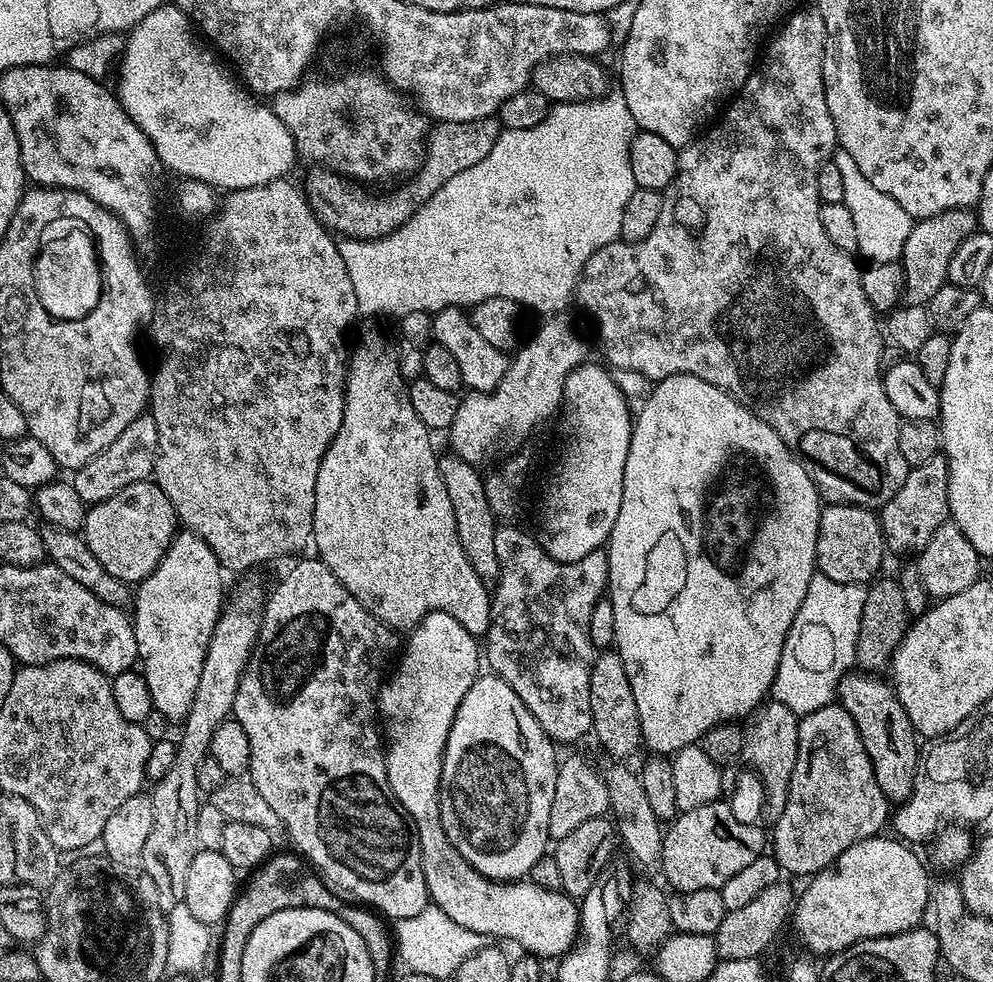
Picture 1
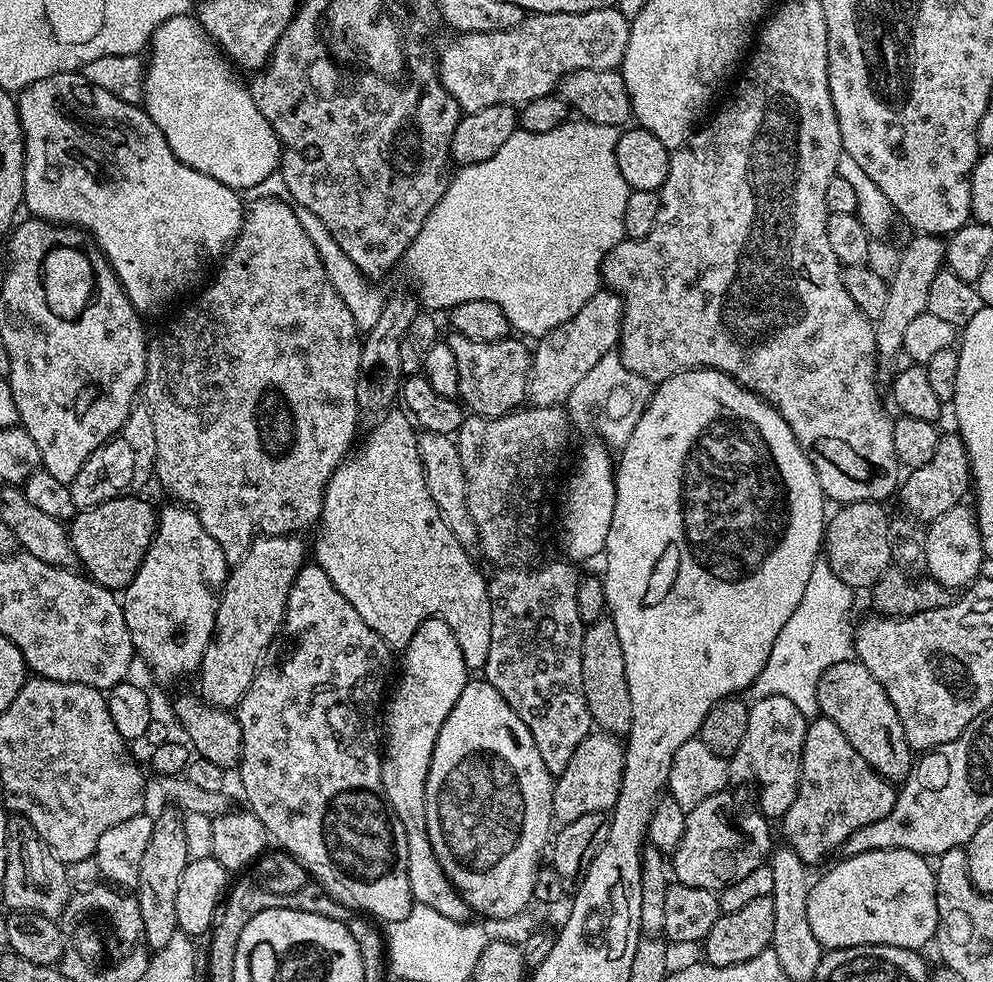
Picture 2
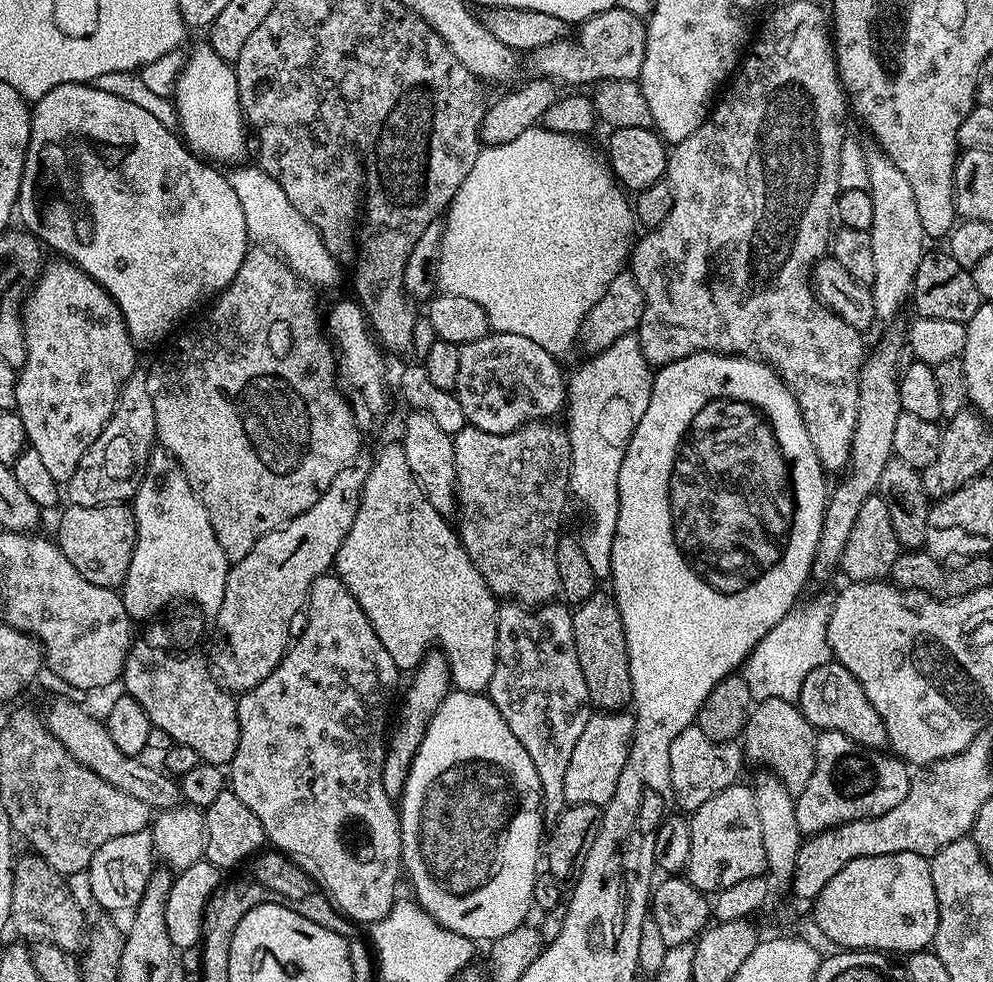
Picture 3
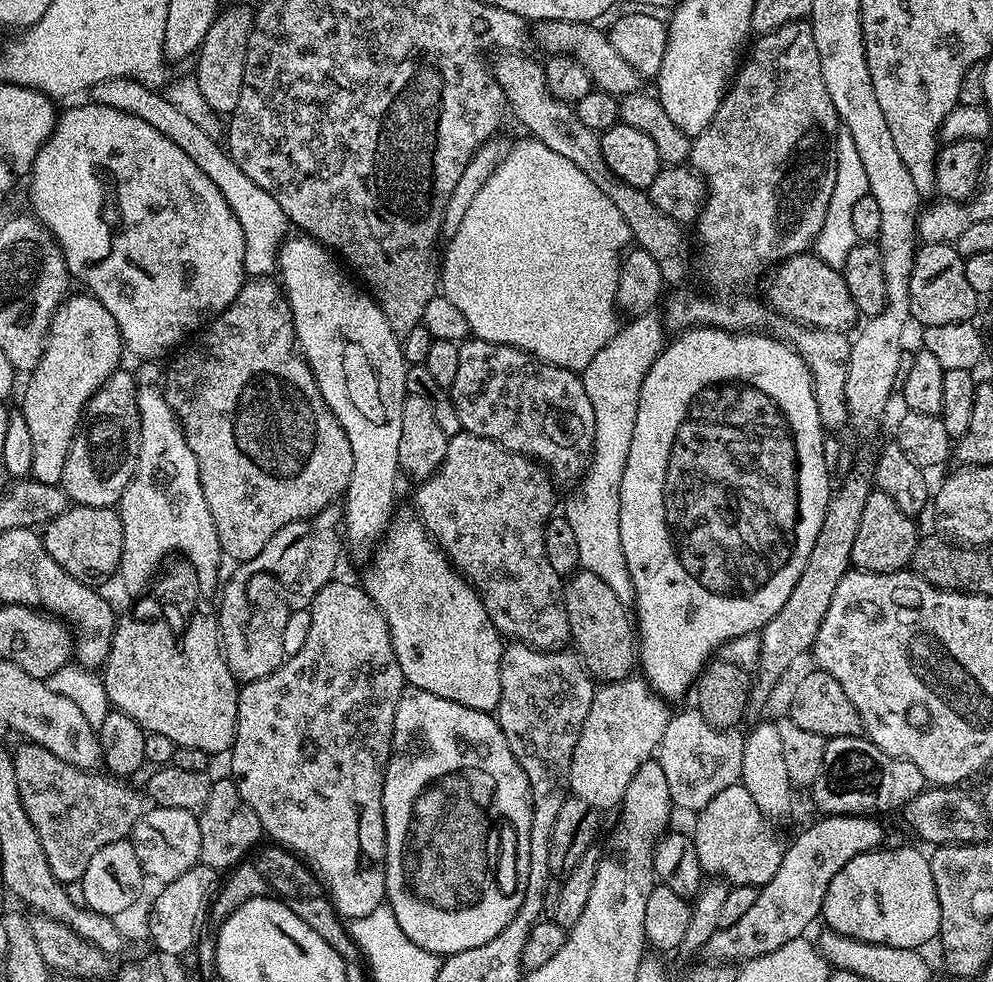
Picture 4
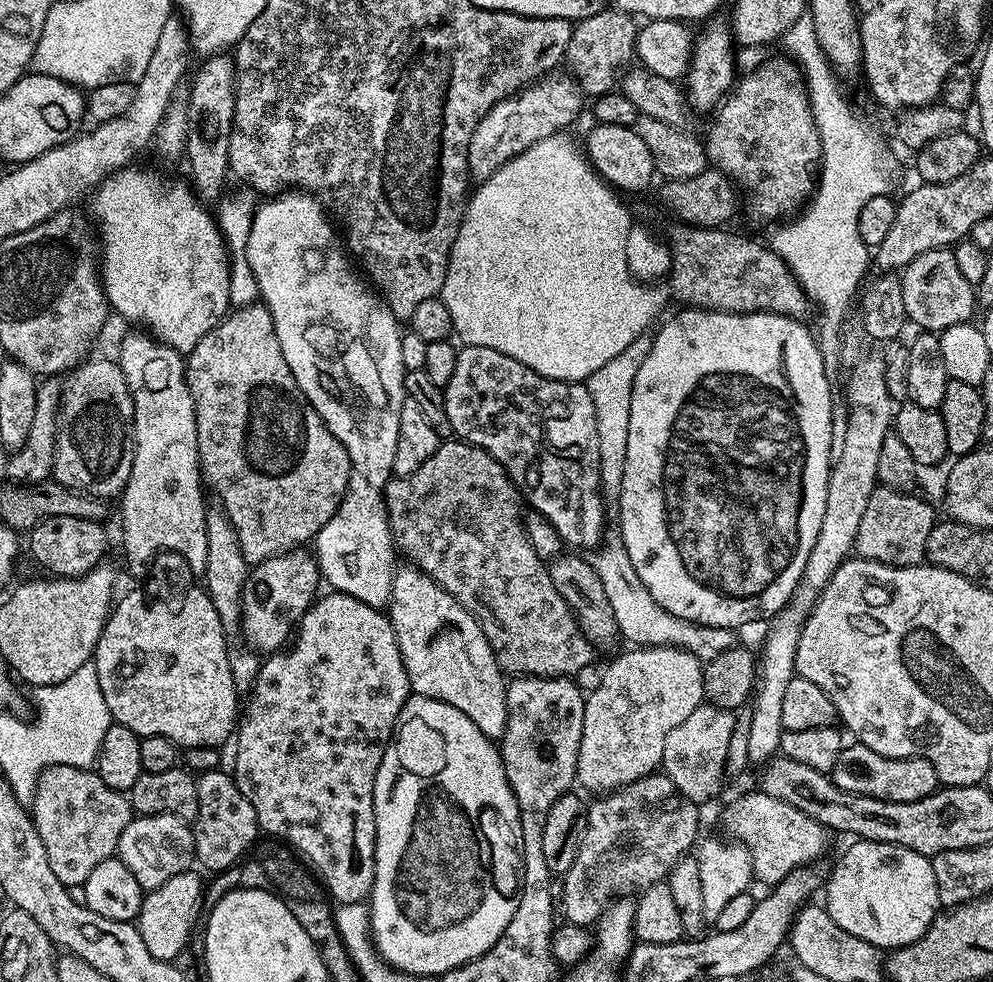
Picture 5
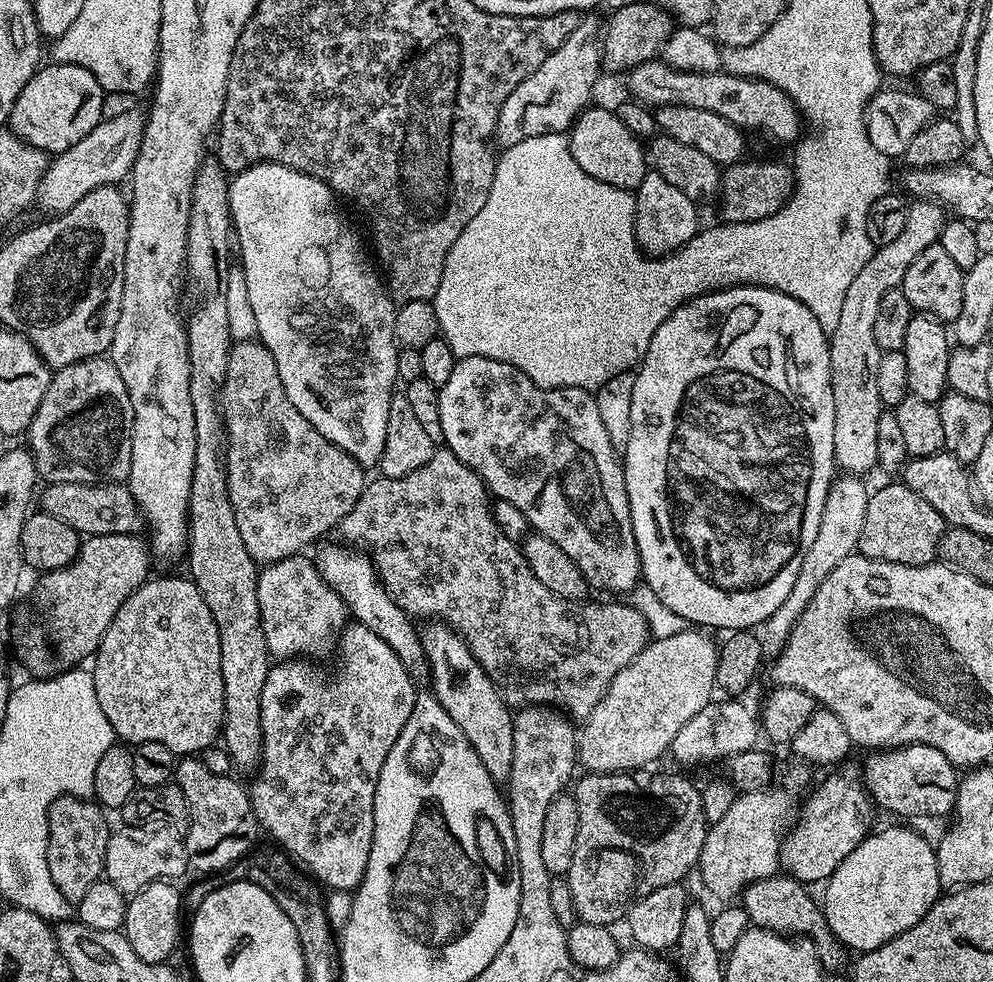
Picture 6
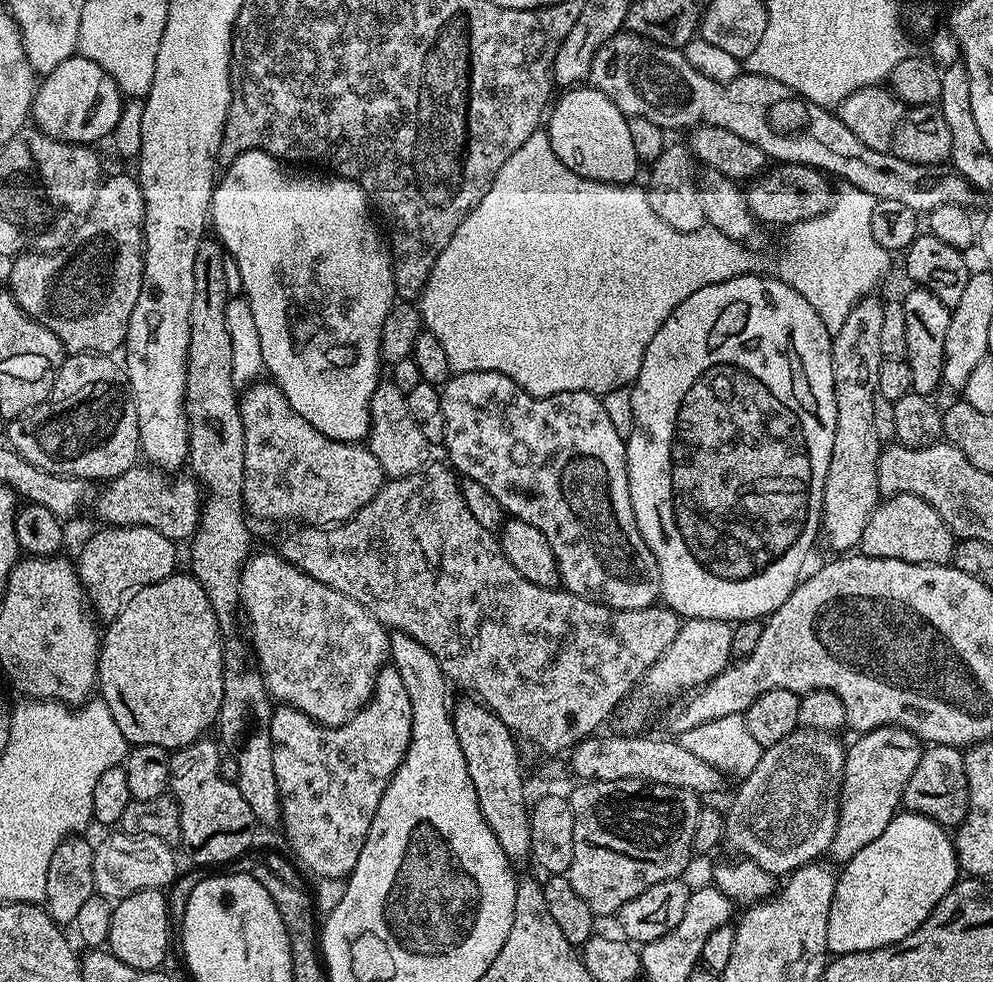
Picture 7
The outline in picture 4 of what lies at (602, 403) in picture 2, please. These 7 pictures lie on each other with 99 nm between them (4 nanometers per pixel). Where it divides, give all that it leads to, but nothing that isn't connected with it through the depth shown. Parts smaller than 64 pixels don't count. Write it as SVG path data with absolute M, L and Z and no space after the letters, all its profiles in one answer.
M653 310L641 316L632 316L629 324L617 327L616 332L590 358L588 365L582 369L582 379L586 386L586 395L594 406L594 440L592 442L592 458L588 461L588 471L579 481L576 493L568 500L568 505L562 508L562 514L574 529L574 538L578 541L578 558L580 568L590 574L598 574L614 595L618 602L625 606L631 605L636 599L632 586L632 575L626 566L626 554L622 554L622 530L620 529L620 495L622 494L622 474L626 474L626 458L630 458L630 438L634 438L634 422L638 418L638 398L642 394L642 382L660 357L660 351L665 346L666 325L659 311Z

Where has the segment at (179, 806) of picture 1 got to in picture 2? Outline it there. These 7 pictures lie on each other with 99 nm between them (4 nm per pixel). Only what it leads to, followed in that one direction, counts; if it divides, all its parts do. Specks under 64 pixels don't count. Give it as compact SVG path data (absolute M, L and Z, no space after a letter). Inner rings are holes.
M296 534L257 536L241 560L235 561L220 593L216 629L200 663L198 695L216 708L232 710L250 690L264 655L283 623L292 583L306 563L304 544ZM168 806L165 812L155 813L150 843L142 854L140 883L135 893L142 914L144 942L149 949L157 950L166 946L170 936L178 930L174 914L174 898L178 894L178 882L182 879L182 870L186 870L189 859L183 815L172 806Z

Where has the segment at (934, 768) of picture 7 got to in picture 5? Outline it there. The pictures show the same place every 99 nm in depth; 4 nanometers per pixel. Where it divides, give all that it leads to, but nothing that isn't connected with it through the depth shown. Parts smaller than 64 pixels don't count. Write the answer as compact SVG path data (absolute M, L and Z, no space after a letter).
M859 742L849 743L840 751L830 775L842 790L890 802L918 802L918 798L926 798L938 787L936 771L930 762L917 756L886 758L882 754L874 754L874 750Z

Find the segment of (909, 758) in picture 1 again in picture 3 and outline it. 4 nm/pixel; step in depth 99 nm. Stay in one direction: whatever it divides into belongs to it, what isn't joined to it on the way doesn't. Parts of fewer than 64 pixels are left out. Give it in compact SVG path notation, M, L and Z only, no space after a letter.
M829 662L818 666L818 670L810 670L810 674L806 674L806 682L802 682L798 707L806 722L810 722L817 730L846 734L846 738L869 750L884 750L889 747L886 726L882 718L878 718L878 710L870 706L866 690L862 690L858 678L854 678L846 666Z

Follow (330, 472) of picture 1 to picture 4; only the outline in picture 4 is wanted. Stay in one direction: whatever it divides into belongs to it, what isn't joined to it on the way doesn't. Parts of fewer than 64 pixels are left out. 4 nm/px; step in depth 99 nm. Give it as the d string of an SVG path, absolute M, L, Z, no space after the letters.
M412 514L399 516L387 525L383 533L384 544L375 545L376 553L364 572L362 587L366 594L370 594L374 606L382 610L382 618L386 618L390 642L394 646L398 666L402 666L404 679L413 688L470 706L470 710L495 713L500 701L500 663L505 641L486 614L486 606L475 588L457 572L419 519Z

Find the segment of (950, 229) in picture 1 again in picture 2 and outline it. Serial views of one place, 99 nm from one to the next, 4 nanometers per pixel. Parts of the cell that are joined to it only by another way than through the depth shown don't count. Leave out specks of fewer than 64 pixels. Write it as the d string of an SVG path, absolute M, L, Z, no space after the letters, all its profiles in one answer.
M916 234L913 240L900 252L900 261L896 264L892 276L888 280L886 306L882 306L882 314L874 318L874 338L876 339L876 355L881 361L892 360L904 350L904 335L910 322L928 310L930 285L934 282L934 274L945 267L945 241L938 236Z

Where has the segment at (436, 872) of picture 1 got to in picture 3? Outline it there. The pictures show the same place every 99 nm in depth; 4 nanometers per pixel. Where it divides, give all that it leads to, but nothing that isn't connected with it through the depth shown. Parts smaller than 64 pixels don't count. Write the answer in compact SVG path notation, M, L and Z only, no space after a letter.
M439 650L429 651L420 665L411 673L412 685L404 696L404 709L400 712L400 725L393 727L384 753L384 769L382 770L382 786L386 786L386 794L399 798L406 786L406 778L410 774L410 766L414 754L418 754L418 746L424 737L430 718L438 710L441 702L447 698L453 687L452 672L448 668L448 660Z

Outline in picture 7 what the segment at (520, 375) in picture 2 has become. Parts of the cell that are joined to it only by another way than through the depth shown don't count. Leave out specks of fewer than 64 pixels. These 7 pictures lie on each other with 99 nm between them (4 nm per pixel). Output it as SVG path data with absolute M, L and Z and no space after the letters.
M478 370L477 372L457 372L443 385L440 401L442 402L442 418L446 422L444 431L443 451L448 451L447 463L461 477L482 482L494 498L504 508L509 517L530 522L537 530L546 534L546 542L550 542L550 550L554 550L558 570L560 571L560 583L563 591L573 592L575 596L581 596L587 600L593 600L596 604L605 604L607 608L618 610L638 610L639 608L651 608L657 603L660 596L660 575L658 574L658 562L646 546L646 538L638 530L638 522L634 518L634 506L630 502L630 486L628 485L628 445L625 437L614 430L610 417L606 415L604 401L599 396L593 396L591 392L563 392L553 396L531 396L518 382L506 378L501 372L490 370Z

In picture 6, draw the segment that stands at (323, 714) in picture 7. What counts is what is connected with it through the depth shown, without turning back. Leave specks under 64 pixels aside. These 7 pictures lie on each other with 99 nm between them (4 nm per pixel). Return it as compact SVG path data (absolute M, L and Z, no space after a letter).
M297 554L290 558L282 558L276 560L273 564L261 567L259 569L256 581L258 582L258 606L260 607L260 621L262 622L262 630L266 634L266 646L268 647L269 657L275 658L277 661L283 662L285 660L291 660L293 658L303 657L304 652L320 652L328 643L335 641L339 637L342 629L349 623L350 613L346 605L342 602L342 598L336 591L330 587L325 580L320 577L320 570L316 567L315 563L311 559L307 560L307 555Z

